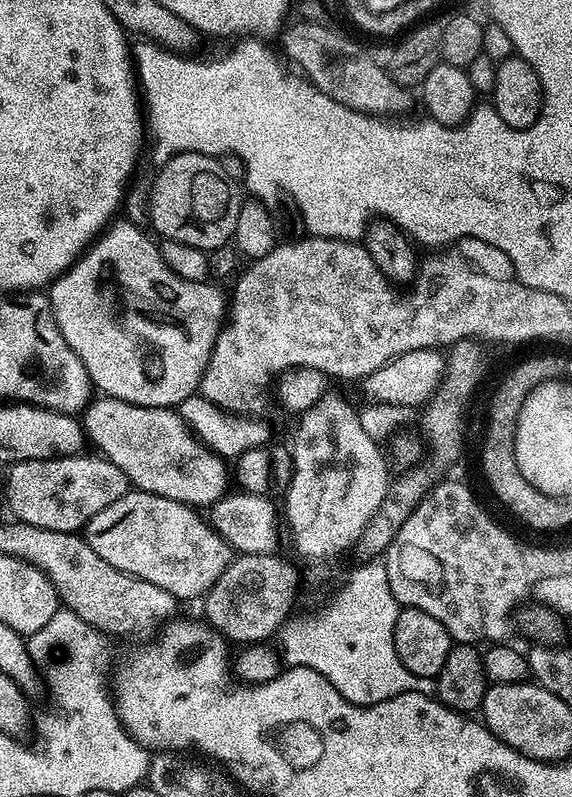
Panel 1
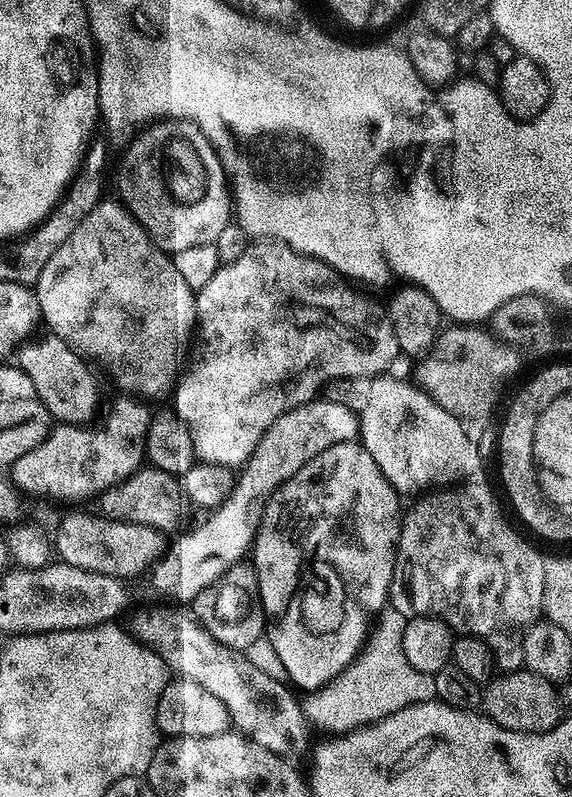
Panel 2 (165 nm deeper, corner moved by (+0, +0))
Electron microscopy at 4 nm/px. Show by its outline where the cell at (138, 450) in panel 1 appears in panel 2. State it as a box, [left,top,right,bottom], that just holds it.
[19,334,100,426]

